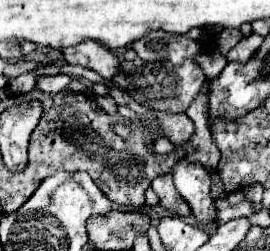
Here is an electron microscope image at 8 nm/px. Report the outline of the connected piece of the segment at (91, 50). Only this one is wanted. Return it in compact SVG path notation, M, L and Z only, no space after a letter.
M82 42L82 44L66 48L62 52L64 52L64 58L68 64L78 64L78 66L90 68L96 74L100 74L106 82L114 80L114 76L120 70L120 64L122 64L112 50L104 48L98 42Z

